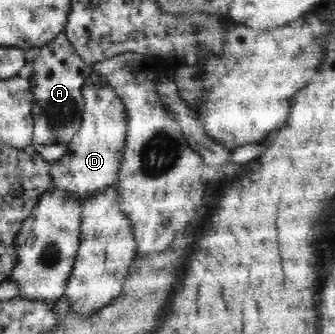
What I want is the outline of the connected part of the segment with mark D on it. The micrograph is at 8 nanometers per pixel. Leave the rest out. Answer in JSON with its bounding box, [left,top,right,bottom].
[50,71,127,203]

